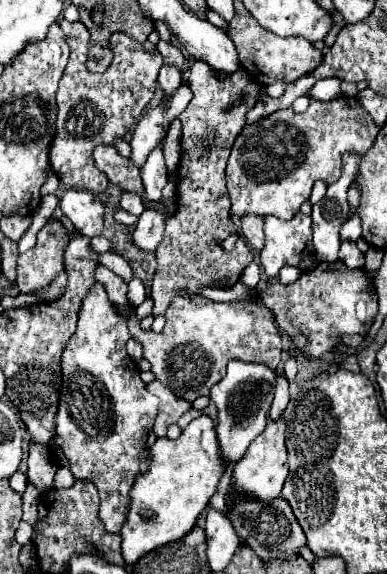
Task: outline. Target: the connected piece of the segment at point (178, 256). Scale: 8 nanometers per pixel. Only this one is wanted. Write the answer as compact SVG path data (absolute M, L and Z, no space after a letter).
M196 61L188 75L188 85L192 89L192 101L180 115L182 121L182 159L178 169L178 209L174 215L166 217L164 239L156 249L158 271L152 285L154 306L152 315L162 315L182 289L186 295L194 297L202 287L228 289L240 281L244 267L252 261L252 251L240 239L232 253L224 253L218 241L234 231L230 219L230 199L226 193L226 161L234 139L246 123L246 113L258 101L260 85L246 75L246 71L236 71L228 79L218 81L210 65Z

